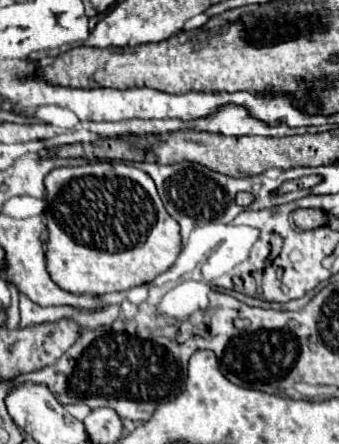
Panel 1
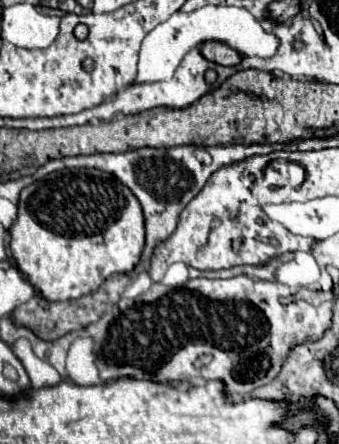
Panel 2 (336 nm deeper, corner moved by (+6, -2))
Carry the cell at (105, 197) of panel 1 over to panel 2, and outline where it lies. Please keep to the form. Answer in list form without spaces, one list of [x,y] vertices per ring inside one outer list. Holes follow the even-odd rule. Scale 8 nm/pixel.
[[[63,169],[63,171],[47,175],[41,181],[35,181],[33,185],[29,185],[29,187],[25,187],[21,191],[21,197],[19,197],[19,217],[13,223],[13,227],[9,229],[9,233],[11,233],[11,241],[9,241],[11,257],[13,257],[15,265],[17,265],[17,269],[33,283],[33,287],[45,299],[49,299],[49,301],[69,301],[69,299],[79,299],[83,295],[89,295],[89,293],[97,291],[99,285],[105,279],[113,277],[113,275],[129,273],[129,271],[135,269],[135,265],[139,263],[141,253],[145,249],[145,215],[143,215],[141,203],[137,201],[137,197],[133,197],[131,189],[125,187],[125,185],[121,185],[121,181],[117,181],[113,175],[109,175],[105,171],[99,171],[99,169]]]

